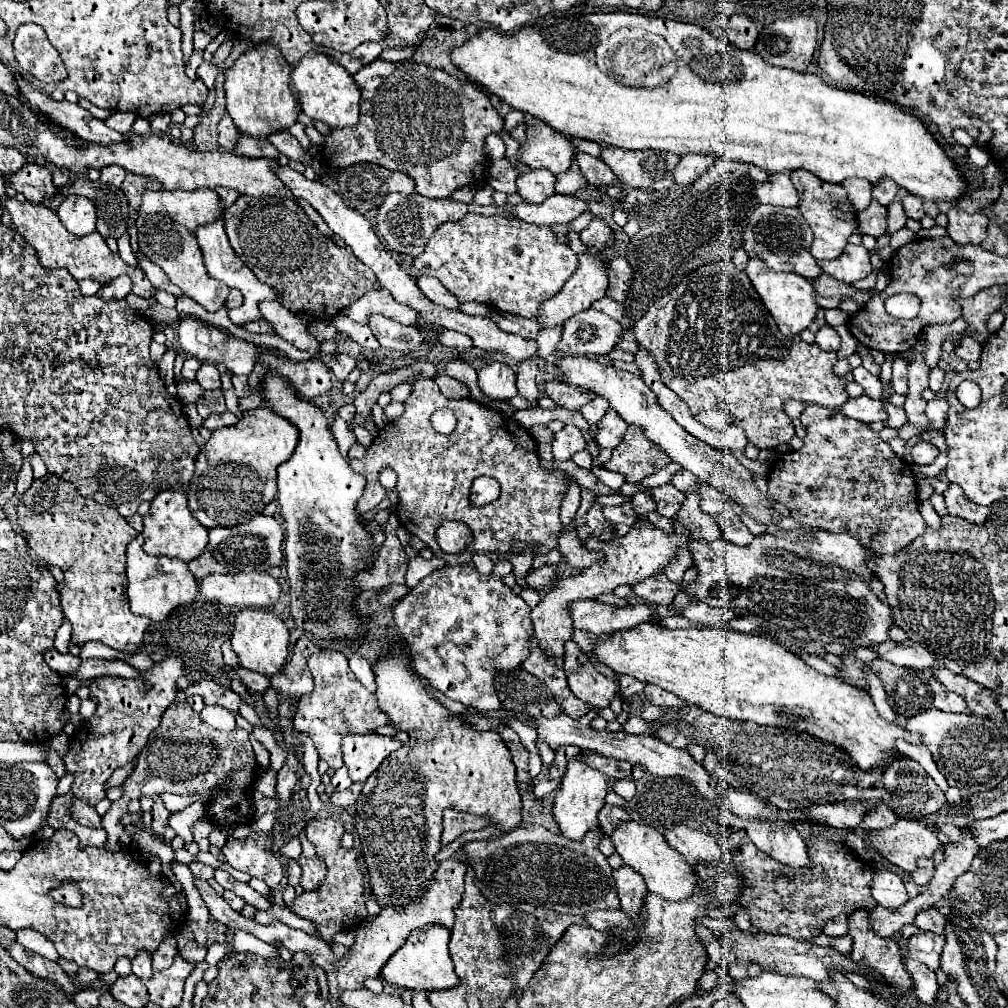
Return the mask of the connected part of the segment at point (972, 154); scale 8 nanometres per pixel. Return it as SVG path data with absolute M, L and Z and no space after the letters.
M972 145L972 147L968 149L968 157L970 157L970 161L972 161L976 167L984 167L984 165L988 165L988 161L990 161L988 151L982 149L982 147L978 147L978 145Z

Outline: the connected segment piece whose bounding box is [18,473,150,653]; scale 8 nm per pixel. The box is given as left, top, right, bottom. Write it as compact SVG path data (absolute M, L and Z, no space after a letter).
M46 473L44 477L34 479L30 489L22 495L22 501L18 503L18 519L22 521L22 533L28 541L34 561L40 559L46 565L52 563L64 571L66 581L64 585L58 585L58 591L64 617L72 623L72 643L84 645L86 641L100 641L112 649L136 653L144 641L150 621L148 617L134 615L126 597L126 545L138 535L126 517L108 505L100 505L88 497L82 497L74 485L68 485L68 481Z

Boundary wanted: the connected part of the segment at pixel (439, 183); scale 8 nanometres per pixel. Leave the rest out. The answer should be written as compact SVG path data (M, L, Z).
M380 59L360 69L354 75L354 81L362 93L360 121L350 131L332 131L332 135L326 137L322 155L330 165L348 167L354 163L376 163L406 173L416 181L416 193L424 197L450 197L466 185L482 187L486 183L488 157L484 155L484 143L490 133L504 131L504 119L492 107L490 99L472 83L462 83L444 71L426 65L408 61L388 63Z

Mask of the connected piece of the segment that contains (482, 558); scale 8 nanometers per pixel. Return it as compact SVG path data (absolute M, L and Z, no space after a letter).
M476 553L474 555L474 567L476 567L476 571L480 571L480 575L490 575L490 571L492 571L492 567L494 567L494 563L490 561L490 557L488 555L480 555L480 553Z

